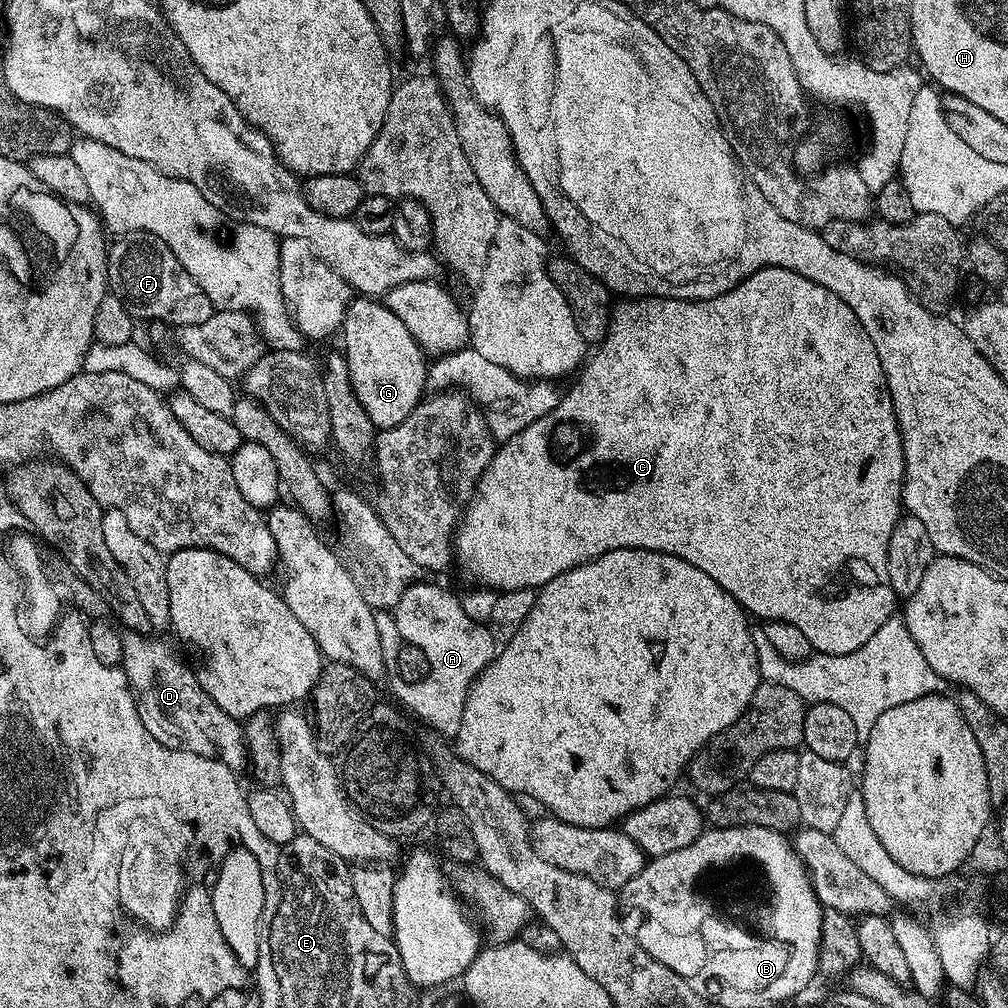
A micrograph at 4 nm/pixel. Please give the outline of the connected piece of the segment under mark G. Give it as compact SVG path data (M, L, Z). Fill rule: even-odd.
M356 298L348 305L342 333L344 332L344 345L342 351L348 360L348 369L354 390L358 394L358 402L370 414L370 422L378 430L398 426L409 414L420 405L420 401L426 396L426 378L428 377L429 361L426 354L414 342L414 334L406 330L406 322L398 318L388 309L388 305L376 298Z

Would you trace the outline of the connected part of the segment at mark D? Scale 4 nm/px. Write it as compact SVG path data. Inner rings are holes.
M125 631L122 635L122 646L124 647L124 673L128 676L128 687L132 689L143 715L147 717L153 725L165 728L172 736L177 736L177 741L182 742L183 747L188 751L198 754L202 758L210 758L225 764L227 768L240 770L240 767L249 763L248 746L244 740L244 730L241 721L235 720L226 710L210 698L202 690L198 682L195 671L191 667L187 668L166 645L160 640L151 640L151 635L142 632Z

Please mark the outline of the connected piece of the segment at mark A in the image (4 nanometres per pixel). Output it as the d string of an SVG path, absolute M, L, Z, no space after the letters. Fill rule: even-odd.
M422 582L406 587L397 606L392 610L392 616L394 616L394 624L397 630L395 633L397 634L397 637L403 640L404 643L420 647L420 649L428 656L429 662L429 674L423 680L416 683L401 681L398 684L399 687L396 690L397 698L409 709L406 709L409 713L414 712L428 723L433 723L438 731L448 734L448 736L454 736L457 730L460 729L462 711L465 709L466 698L468 697L468 692L472 683L477 679L480 673L482 673L487 666L492 663L492 659L498 651L498 642L493 638L493 635L490 634L487 625L483 621L478 622L476 619L472 618L471 614L464 609L463 604L452 593L450 593L448 589L438 585L438 582Z

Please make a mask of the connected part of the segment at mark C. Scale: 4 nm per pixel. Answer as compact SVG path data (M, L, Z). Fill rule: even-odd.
M763 268L754 274L750 274L744 280L739 280L736 285L728 292L723 292L720 296L715 296L712 300L670 300L662 296L650 296L647 298L632 298L628 304L617 303L612 310L612 321L608 327L608 336L595 349L596 352L587 357L586 363L579 369L576 381L572 384L569 392L565 391L560 397L558 406L546 414L546 418L538 418L538 422L530 422L522 434L514 434L514 438L503 441L497 447L492 461L486 466L486 470L480 479L472 500L468 507L464 509L464 515L457 527L454 537L454 556L460 564L476 580L481 580L488 588L496 588L497 593L509 592L510 590L522 590L530 588L539 590L548 584L558 574L566 574L566 570L574 570L610 550L619 548L645 548L655 552L665 552L674 554L682 558L682 562L690 562L690 566L698 566L702 574L710 574L726 594L730 594L740 603L741 608L749 617L757 616L760 622L770 620L780 620L784 625L792 625L802 630L802 634L809 639L813 649L817 653L826 656L837 656L838 654L850 654L858 650L870 638L874 638L876 631L887 622L893 619L898 603L895 590L890 586L890 578L886 570L886 554L888 553L888 543L890 534L894 530L896 523L900 521L902 515L902 501L904 499L904 443L900 437L900 427L894 414L894 402L886 382L886 374L882 370L882 362L878 358L878 350L874 350L874 342L870 342L870 334L858 322L858 314L838 298L826 286L818 286L810 278L798 274L794 270L785 268Z

